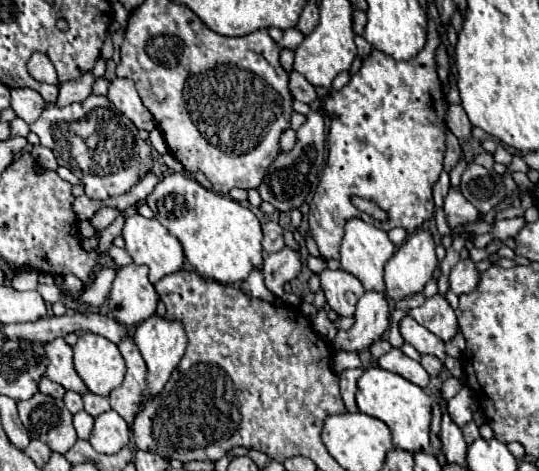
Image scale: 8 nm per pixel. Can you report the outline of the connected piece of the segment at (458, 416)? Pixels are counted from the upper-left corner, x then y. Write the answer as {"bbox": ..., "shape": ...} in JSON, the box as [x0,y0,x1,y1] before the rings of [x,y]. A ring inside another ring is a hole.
{"bbox":[447,387,477,427],"shape":[[[463,387],[453,399],[447,401],[447,413],[459,427],[467,425],[473,419],[473,409],[477,407],[469,387]]]}

